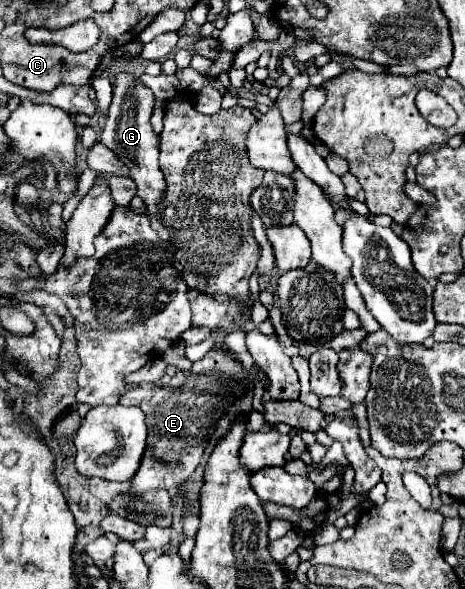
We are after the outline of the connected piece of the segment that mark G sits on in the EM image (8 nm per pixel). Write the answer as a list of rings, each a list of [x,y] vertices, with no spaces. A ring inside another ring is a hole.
[[[118,73],[116,85],[114,85],[114,97],[112,105],[108,109],[106,127],[102,131],[100,141],[108,145],[120,161],[124,161],[132,169],[132,179],[136,181],[136,195],[144,201],[148,217],[152,221],[164,223],[164,217],[160,217],[160,201],[164,201],[164,173],[160,173],[160,137],[154,133],[150,125],[154,109],[154,95],[144,83],[130,73]]]

